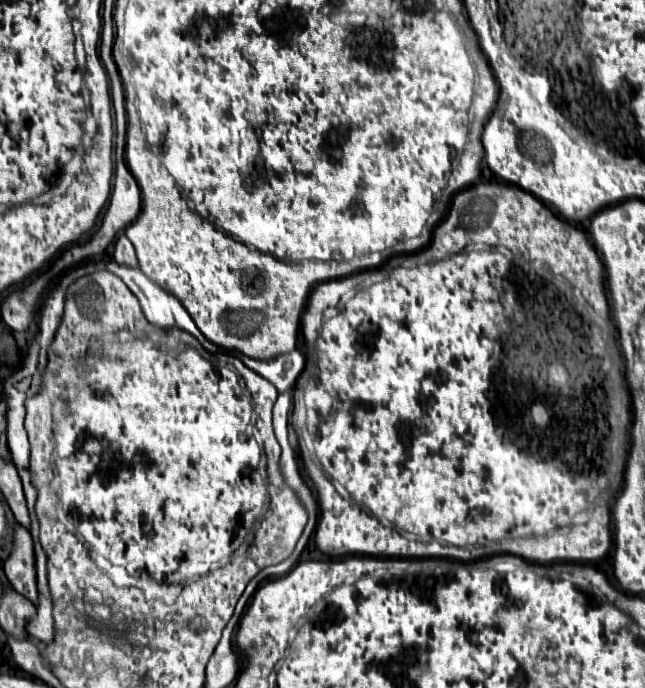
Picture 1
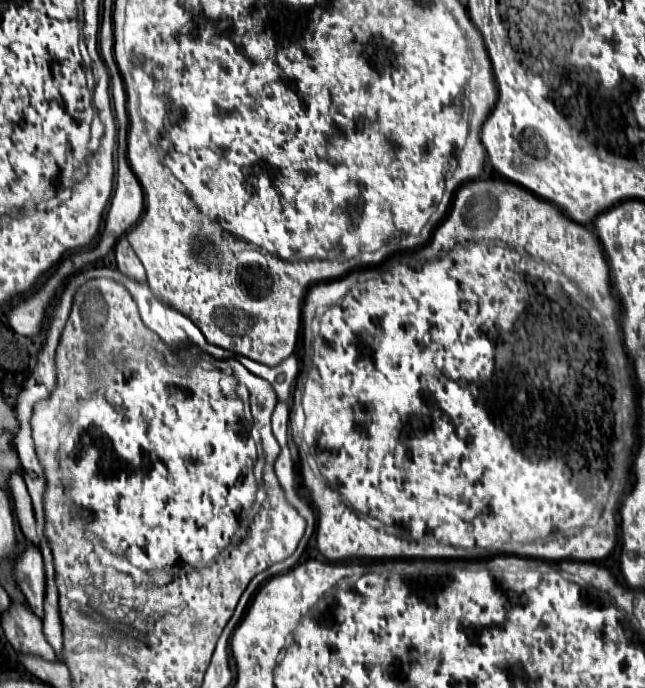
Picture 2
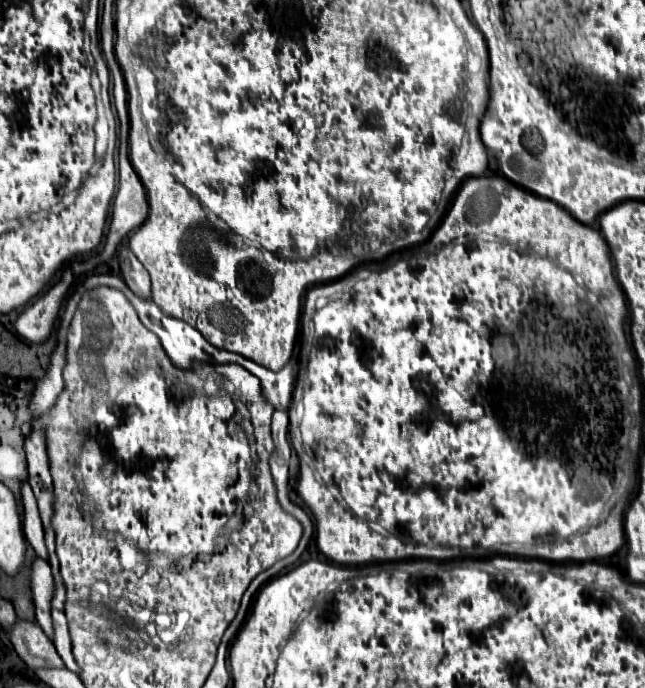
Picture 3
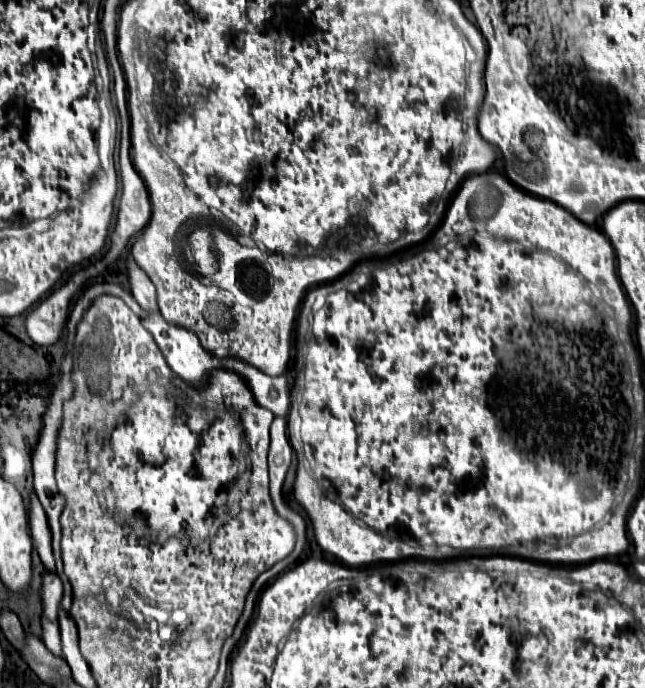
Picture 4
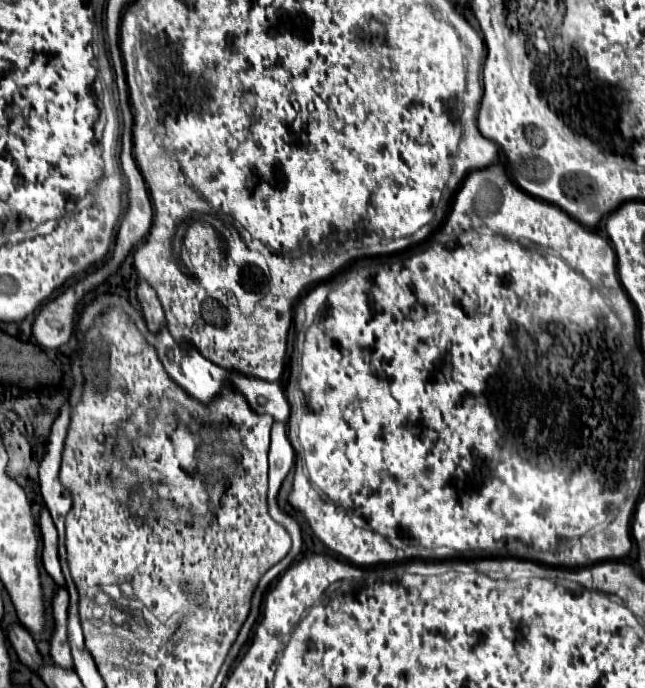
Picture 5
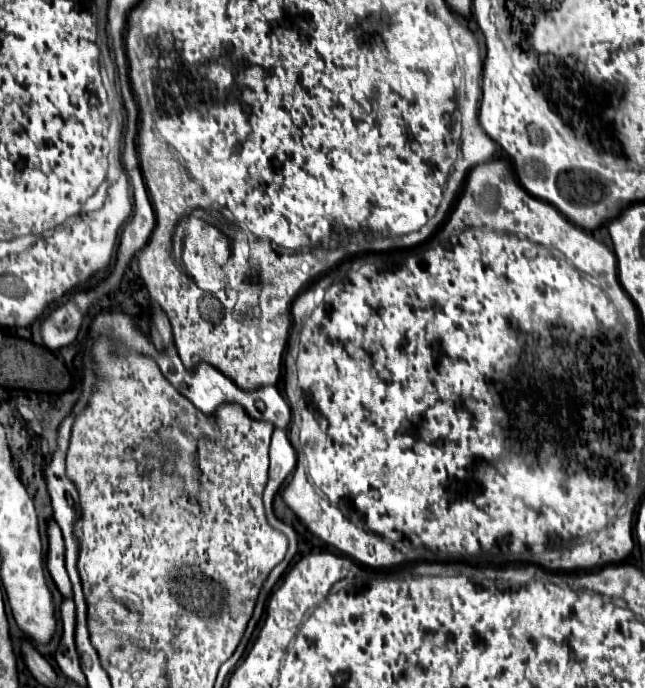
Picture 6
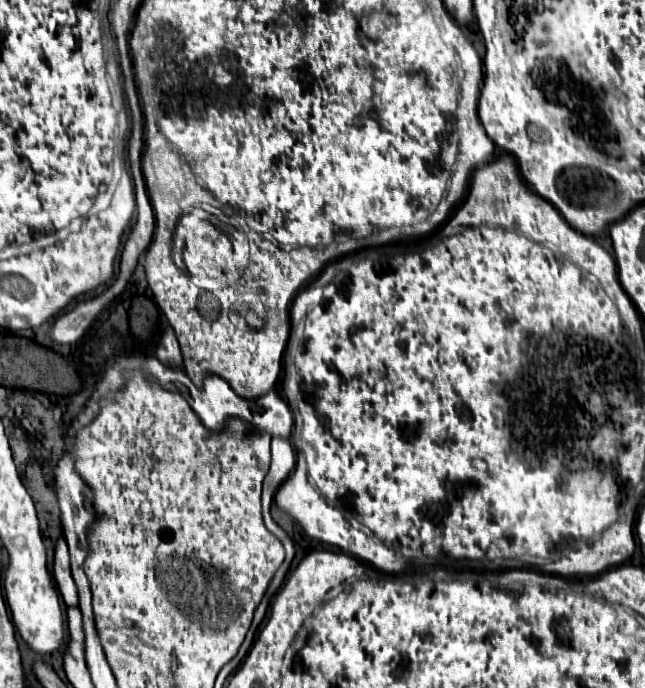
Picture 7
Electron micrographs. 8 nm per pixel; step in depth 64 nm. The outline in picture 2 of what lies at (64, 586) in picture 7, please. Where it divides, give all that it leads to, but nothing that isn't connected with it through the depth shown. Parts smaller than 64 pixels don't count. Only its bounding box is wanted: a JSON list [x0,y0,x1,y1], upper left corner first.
[8,472,38,546]

